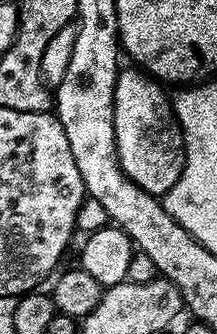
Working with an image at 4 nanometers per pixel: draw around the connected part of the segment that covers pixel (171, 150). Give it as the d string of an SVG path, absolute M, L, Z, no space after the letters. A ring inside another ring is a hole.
M136 66L117 71L114 90L114 134L116 153L122 170L142 190L162 198L178 182L184 169L184 133L180 131L180 121L176 119L173 101L167 96L165 85Z

